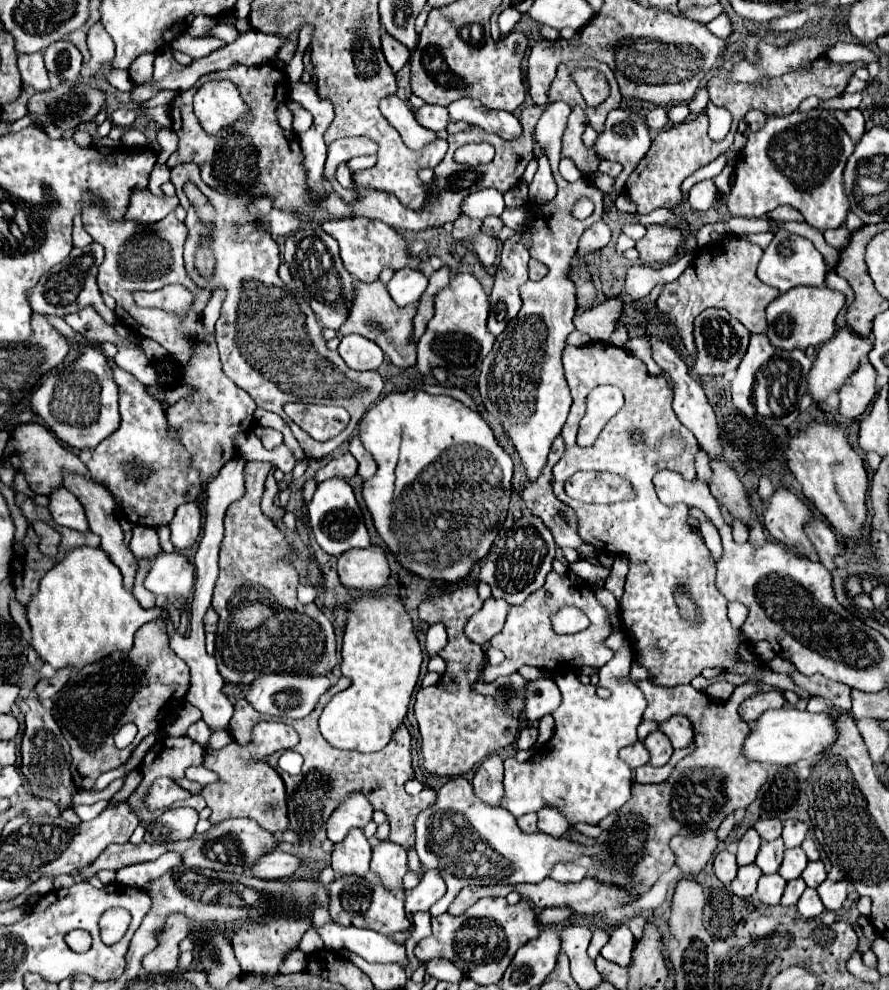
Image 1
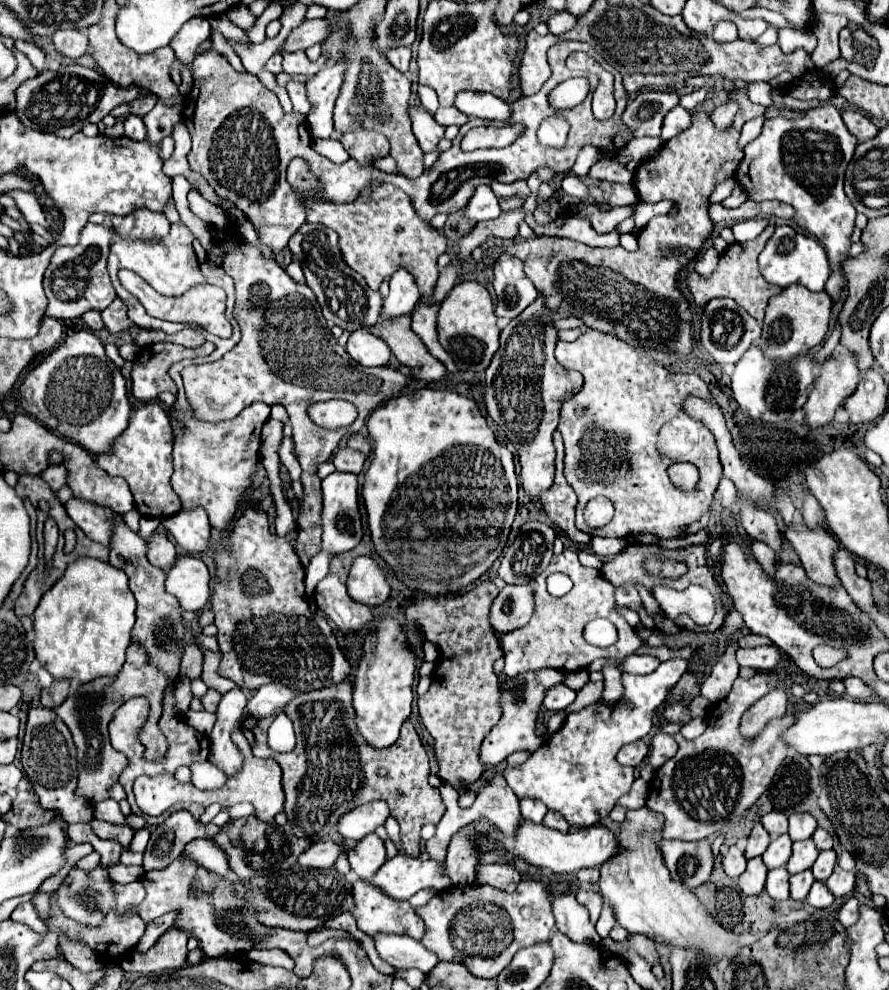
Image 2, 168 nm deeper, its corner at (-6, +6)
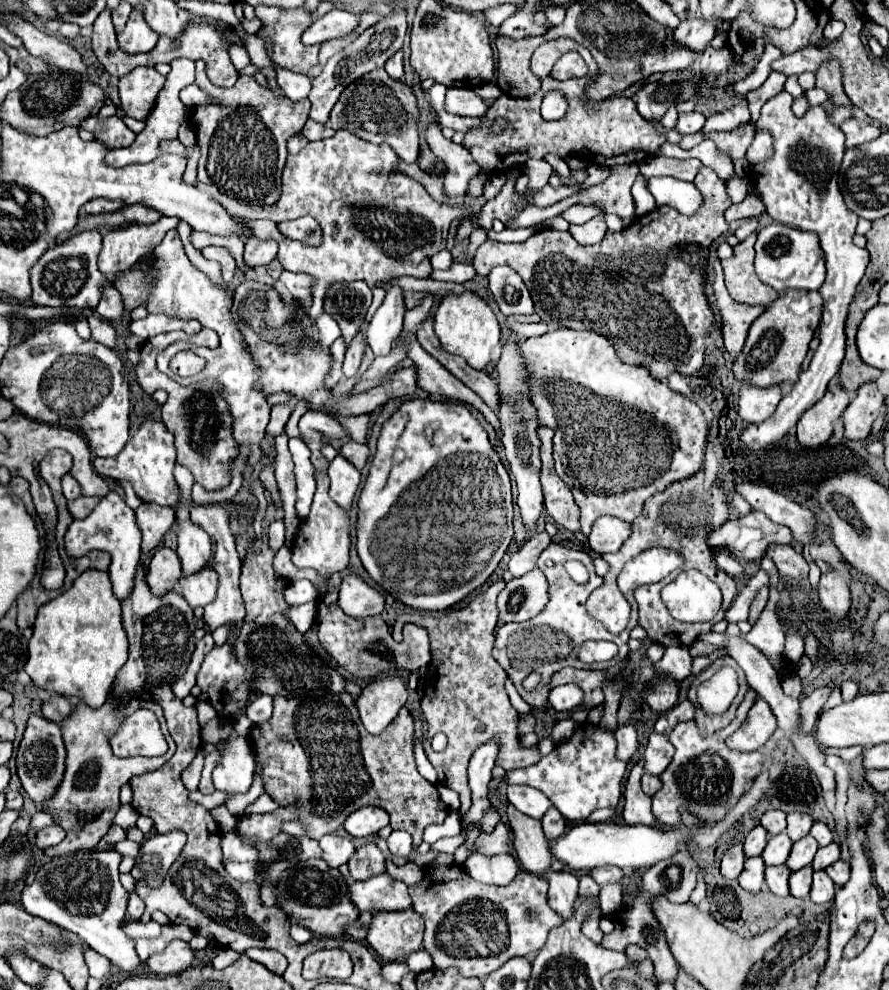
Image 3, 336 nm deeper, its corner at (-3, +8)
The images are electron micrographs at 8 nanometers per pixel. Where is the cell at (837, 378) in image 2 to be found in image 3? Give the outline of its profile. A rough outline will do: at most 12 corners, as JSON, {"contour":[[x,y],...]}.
{"contour":[[830,381],[822,401],[798,421],[798,443],[824,445],[842,417],[848,393]]}

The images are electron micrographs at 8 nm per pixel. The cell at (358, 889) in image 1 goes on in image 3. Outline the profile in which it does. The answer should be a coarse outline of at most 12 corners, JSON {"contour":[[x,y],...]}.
{"contour":[[414,909],[374,913],[366,941],[382,961],[422,949]]}

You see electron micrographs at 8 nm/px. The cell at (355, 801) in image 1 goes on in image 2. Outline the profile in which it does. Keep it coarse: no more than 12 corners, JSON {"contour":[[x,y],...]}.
{"contour":[[369,801],[339,819],[345,839],[359,841],[389,817],[385,801]]}

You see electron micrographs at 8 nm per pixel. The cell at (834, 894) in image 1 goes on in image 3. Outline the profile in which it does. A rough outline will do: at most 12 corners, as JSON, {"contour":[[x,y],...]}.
{"contour":[[838,859],[826,869],[836,885],[850,877],[850,865]]}

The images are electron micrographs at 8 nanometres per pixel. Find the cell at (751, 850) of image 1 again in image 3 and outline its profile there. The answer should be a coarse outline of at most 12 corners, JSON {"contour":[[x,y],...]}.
{"contour":[[762,825],[746,835],[744,855],[762,855],[768,831]]}

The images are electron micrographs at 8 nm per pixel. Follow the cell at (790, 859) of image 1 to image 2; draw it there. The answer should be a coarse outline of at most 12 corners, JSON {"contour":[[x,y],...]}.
{"contour":[[811,839],[793,843],[787,871],[811,869],[819,851]]}

